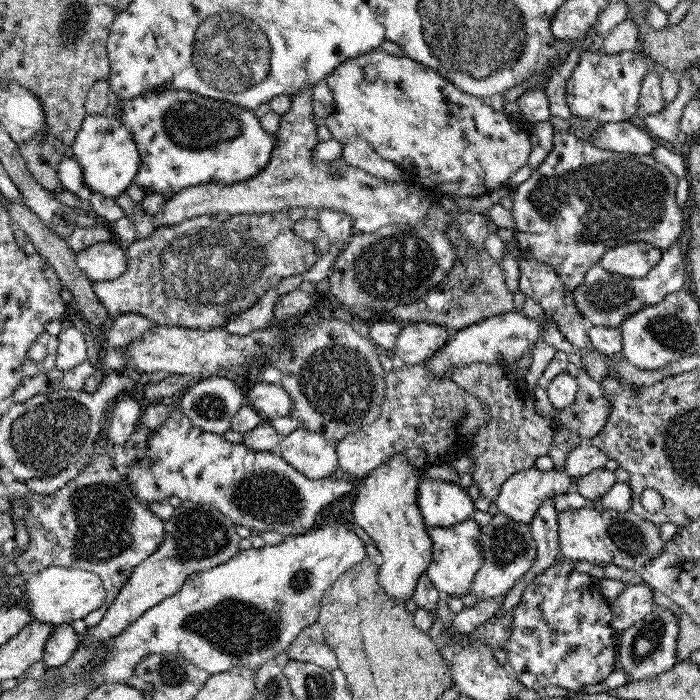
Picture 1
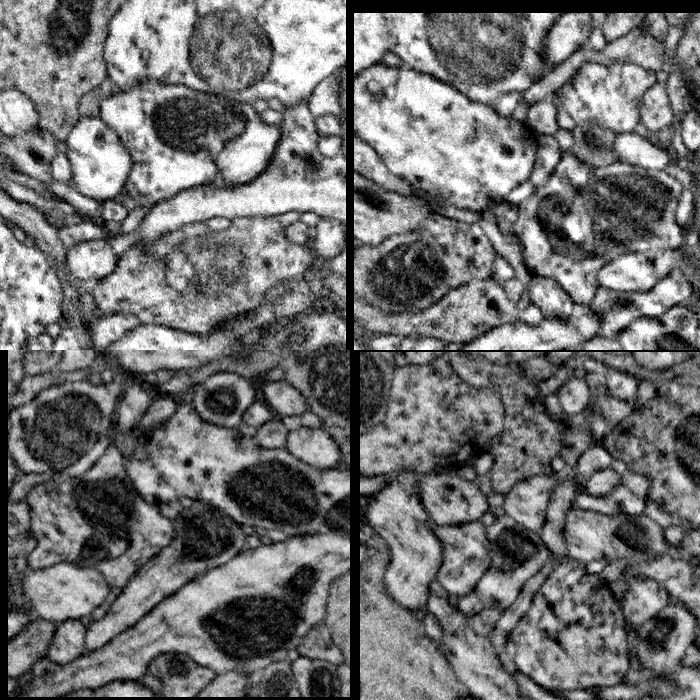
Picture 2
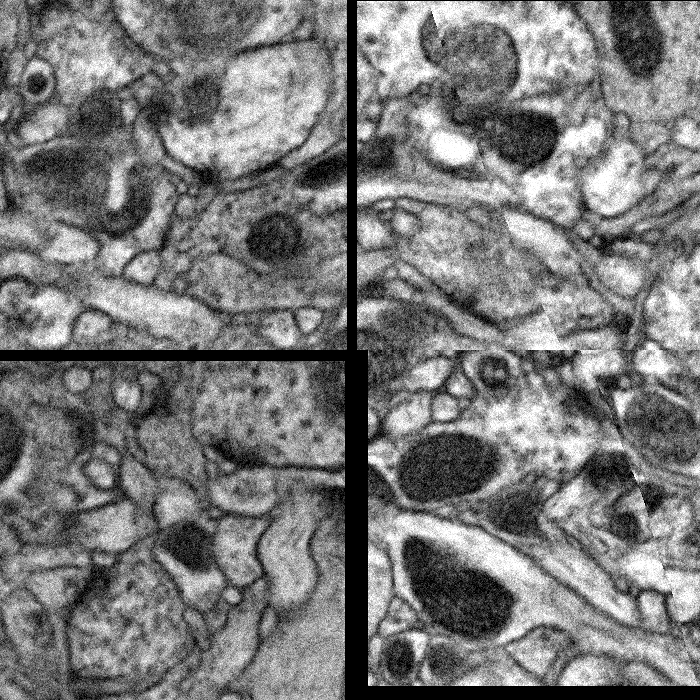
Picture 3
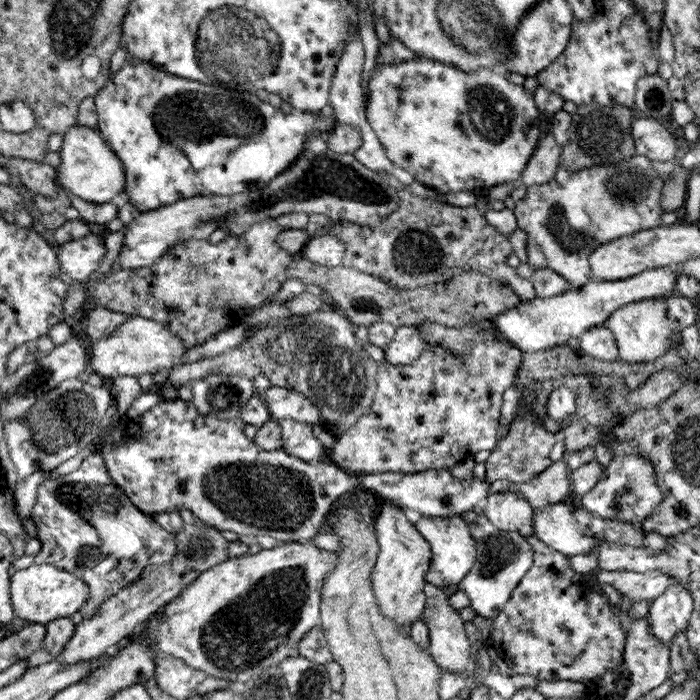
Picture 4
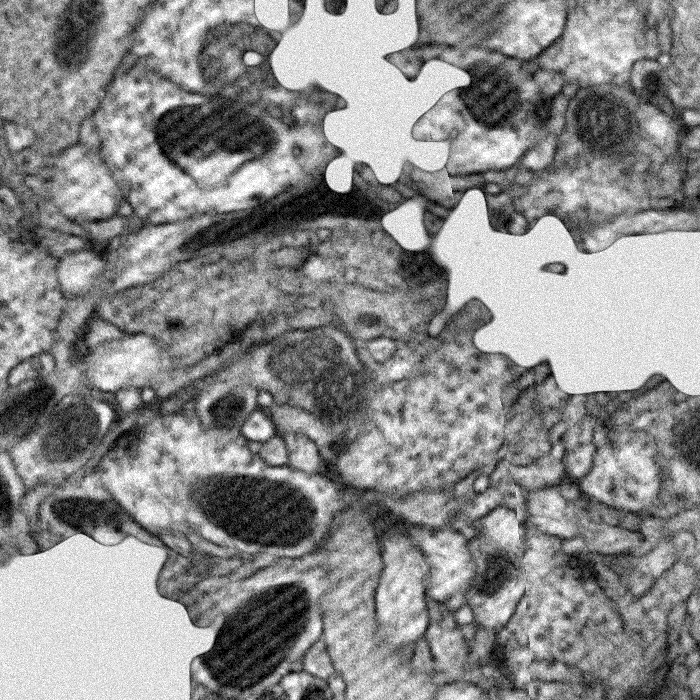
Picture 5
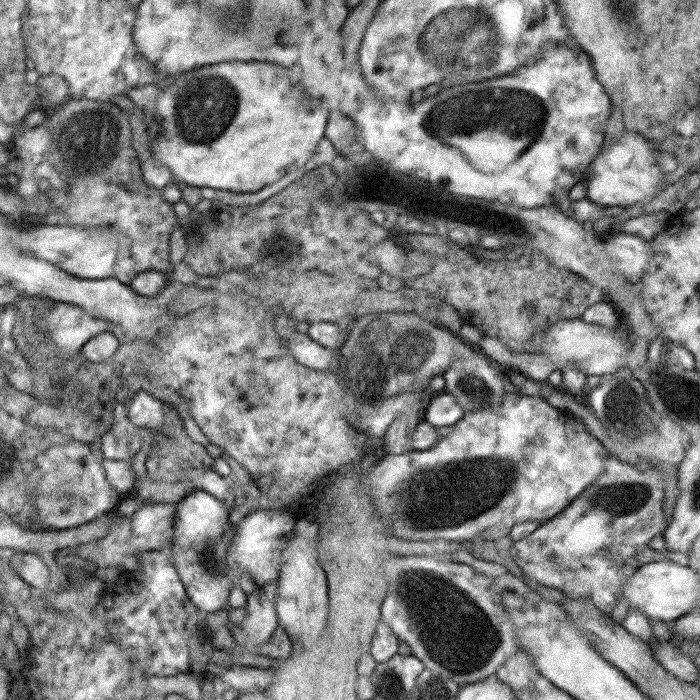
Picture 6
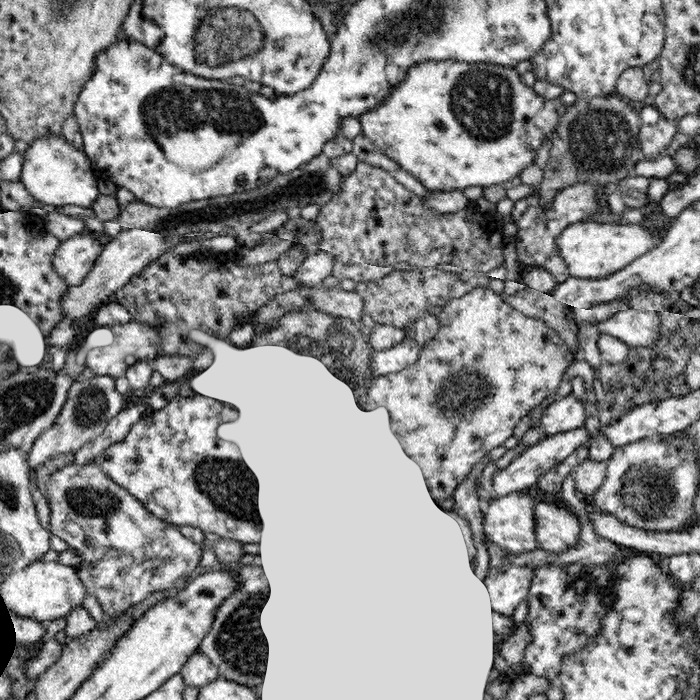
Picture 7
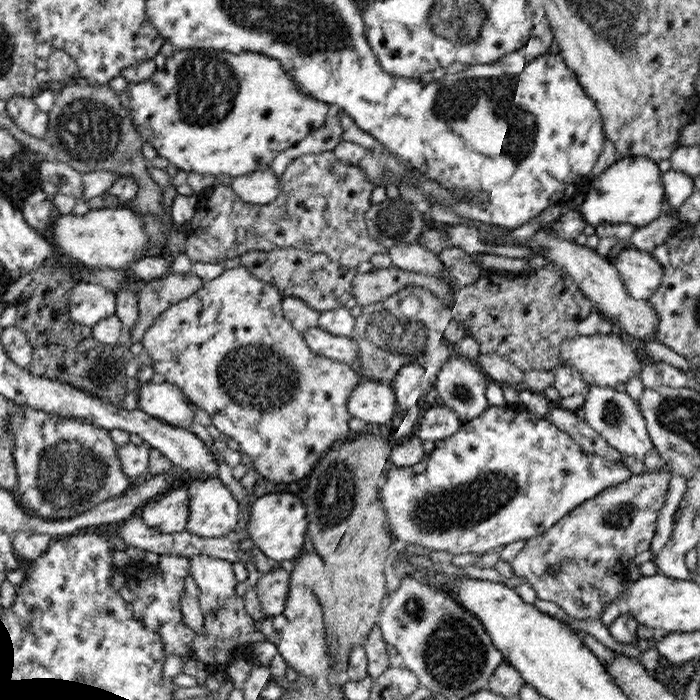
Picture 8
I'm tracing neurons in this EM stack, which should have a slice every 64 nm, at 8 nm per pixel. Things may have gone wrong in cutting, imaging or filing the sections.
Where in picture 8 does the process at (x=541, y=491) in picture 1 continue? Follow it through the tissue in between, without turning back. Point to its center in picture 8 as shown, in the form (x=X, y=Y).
(x=212, y=512)

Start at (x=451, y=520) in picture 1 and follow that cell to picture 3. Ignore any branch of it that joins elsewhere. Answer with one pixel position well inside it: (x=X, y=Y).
(x=535, y=429)

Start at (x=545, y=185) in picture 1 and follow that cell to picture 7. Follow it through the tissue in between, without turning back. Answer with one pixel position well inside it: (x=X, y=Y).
(x=539, y=228)

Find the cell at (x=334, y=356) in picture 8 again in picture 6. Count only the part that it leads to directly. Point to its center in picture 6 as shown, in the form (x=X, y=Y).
(x=304, y=351)

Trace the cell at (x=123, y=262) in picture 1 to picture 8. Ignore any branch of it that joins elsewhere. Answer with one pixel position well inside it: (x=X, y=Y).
(x=640, y=276)

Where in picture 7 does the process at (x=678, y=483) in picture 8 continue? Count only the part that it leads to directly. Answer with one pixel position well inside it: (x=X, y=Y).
(x=92, y=405)

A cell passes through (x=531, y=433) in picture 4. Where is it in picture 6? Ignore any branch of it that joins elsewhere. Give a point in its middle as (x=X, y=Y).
(x=170, y=469)

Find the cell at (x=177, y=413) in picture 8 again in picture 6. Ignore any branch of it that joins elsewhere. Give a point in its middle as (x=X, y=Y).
(x=146, y=412)

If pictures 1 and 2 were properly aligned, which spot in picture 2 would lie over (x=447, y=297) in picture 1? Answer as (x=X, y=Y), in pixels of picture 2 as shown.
(x=450, y=310)

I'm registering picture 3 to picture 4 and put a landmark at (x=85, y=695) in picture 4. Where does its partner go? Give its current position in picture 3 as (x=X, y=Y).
(x=626, y=666)

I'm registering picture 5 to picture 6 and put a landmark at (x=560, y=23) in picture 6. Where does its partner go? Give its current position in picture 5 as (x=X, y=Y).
(x=142, y=39)

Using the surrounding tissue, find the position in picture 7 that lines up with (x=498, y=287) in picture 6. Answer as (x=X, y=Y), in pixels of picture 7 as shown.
(x=215, y=289)

